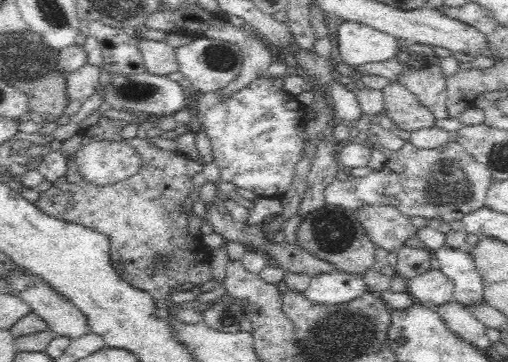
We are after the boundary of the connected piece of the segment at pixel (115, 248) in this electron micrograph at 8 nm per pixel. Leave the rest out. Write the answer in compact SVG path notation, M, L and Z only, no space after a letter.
M79 132L63 141L61 153L65 155L68 162L67 171L63 177L52 183L48 191L40 193L34 205L48 216L93 229L104 235L109 240L109 257L118 275L130 286L148 292L154 301L164 301L169 308L179 306L180 303L174 303L171 297L185 283L195 286L214 280L212 269L209 266L211 251L202 245L201 236L192 235L192 231L189 230L190 224L188 224L191 213L184 207L186 198L196 191L192 179L197 173L203 172L204 164L188 158L178 150L163 150L150 145L144 138L136 137L131 140L134 149L140 153L157 151L156 158L145 162L144 171L140 171L132 179L126 179L115 185L98 186L82 178L75 162L75 153L83 146L82 140Z

